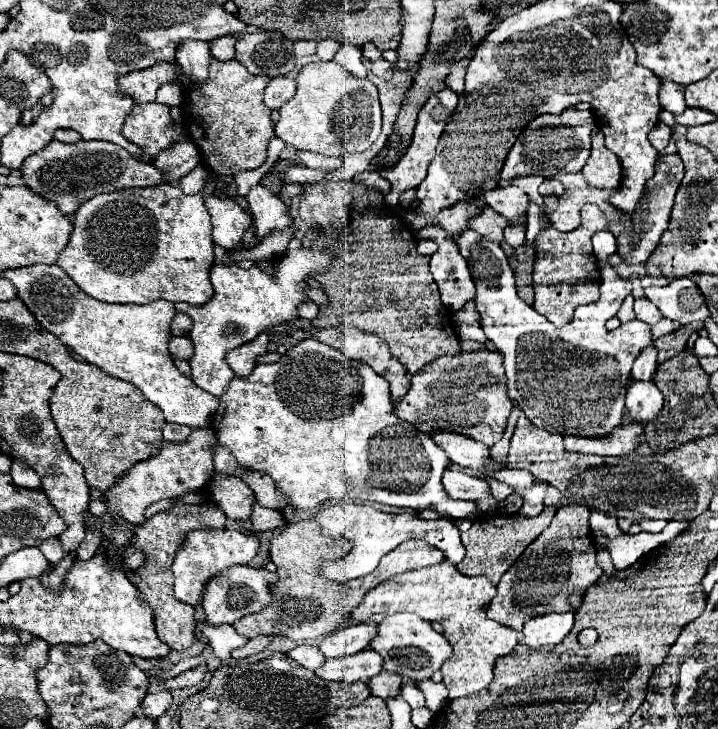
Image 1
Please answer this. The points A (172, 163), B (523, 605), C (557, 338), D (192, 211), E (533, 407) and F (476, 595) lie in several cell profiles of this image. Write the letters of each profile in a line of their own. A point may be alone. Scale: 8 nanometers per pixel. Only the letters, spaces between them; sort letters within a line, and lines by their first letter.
A
B
C E
D
F

